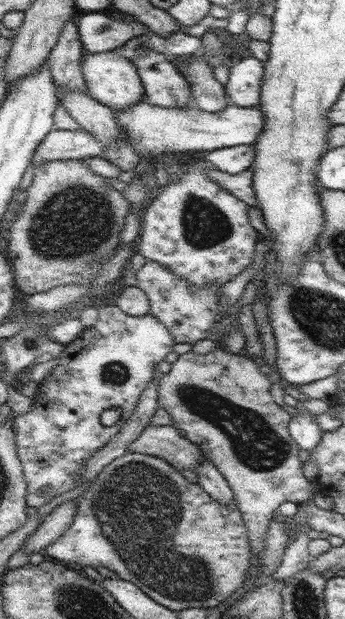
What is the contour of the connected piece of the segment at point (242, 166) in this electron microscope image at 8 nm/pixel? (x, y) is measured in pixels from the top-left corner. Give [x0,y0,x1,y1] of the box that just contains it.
[204,144,255,174]

